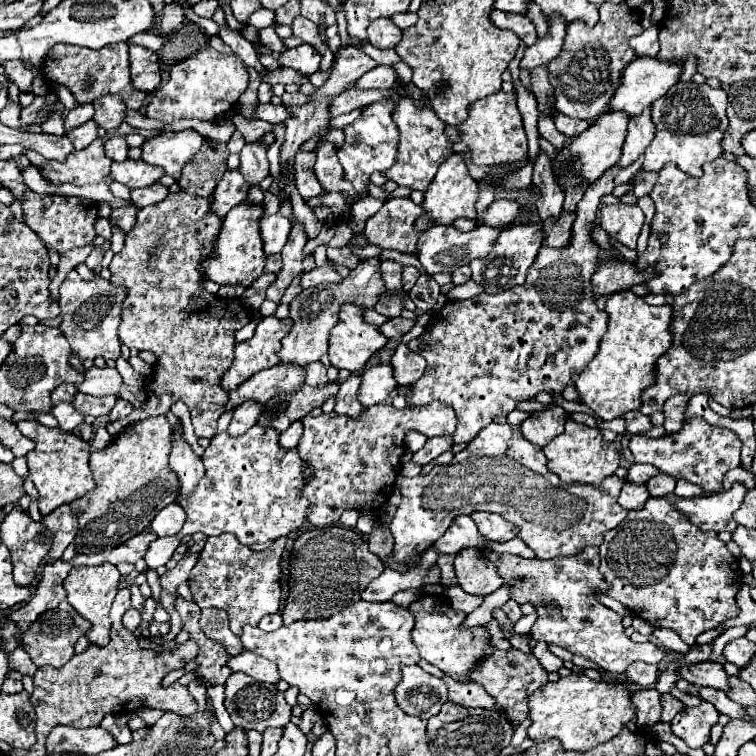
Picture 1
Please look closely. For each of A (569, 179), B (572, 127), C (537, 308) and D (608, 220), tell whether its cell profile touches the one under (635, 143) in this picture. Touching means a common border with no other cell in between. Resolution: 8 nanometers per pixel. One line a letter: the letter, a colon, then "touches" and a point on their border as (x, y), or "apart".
A: touches (623, 141)
B: apart
C: touches (628, 165)
D: apart

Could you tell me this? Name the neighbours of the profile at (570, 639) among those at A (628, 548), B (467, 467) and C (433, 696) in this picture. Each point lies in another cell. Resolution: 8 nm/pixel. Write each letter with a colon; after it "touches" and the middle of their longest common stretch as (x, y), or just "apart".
A: touches (600, 571)
B: touches (568, 555)
C: apart

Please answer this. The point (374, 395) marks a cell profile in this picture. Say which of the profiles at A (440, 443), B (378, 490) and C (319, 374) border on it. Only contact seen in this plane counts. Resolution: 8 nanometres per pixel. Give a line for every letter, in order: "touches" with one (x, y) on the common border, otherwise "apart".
A: apart
B: touches (377, 403)
C: apart

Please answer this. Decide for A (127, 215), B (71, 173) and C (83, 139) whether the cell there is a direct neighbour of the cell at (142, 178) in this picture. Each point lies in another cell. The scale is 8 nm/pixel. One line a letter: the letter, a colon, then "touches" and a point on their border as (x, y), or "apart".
A: apart
B: touches (108, 171)
C: apart

